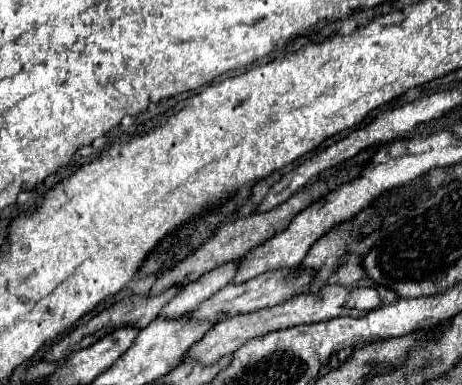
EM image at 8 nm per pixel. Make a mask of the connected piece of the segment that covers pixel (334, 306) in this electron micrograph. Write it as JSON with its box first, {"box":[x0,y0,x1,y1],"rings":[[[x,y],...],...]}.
{"box":[187,285,363,365],"rings":[[[325,285],[325,289],[321,289],[321,293],[313,293],[313,297],[293,297],[291,301],[275,305],[275,307],[257,309],[253,313],[243,313],[241,317],[231,317],[229,321],[217,323],[199,343],[193,345],[193,349],[187,355],[197,357],[205,365],[211,365],[211,363],[219,361],[223,355],[237,351],[245,341],[267,335],[271,331],[295,327],[295,325],[301,325],[301,323],[319,323],[319,321],[327,321],[327,319],[333,319],[333,317],[339,317],[339,315],[361,317],[363,315],[361,311],[345,307],[347,295],[349,295],[349,287],[345,287],[345,285]]]}

